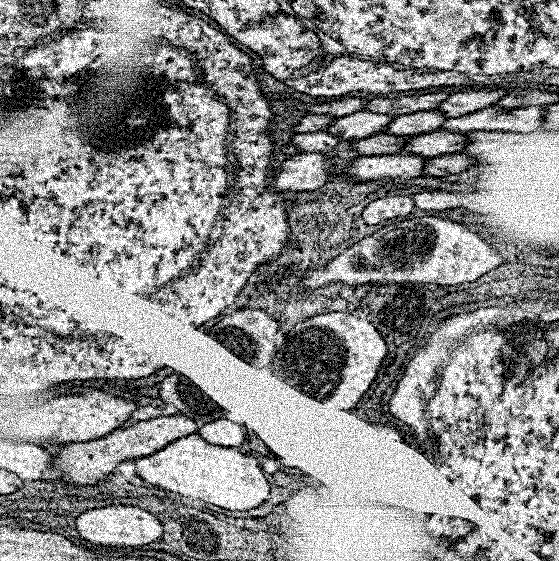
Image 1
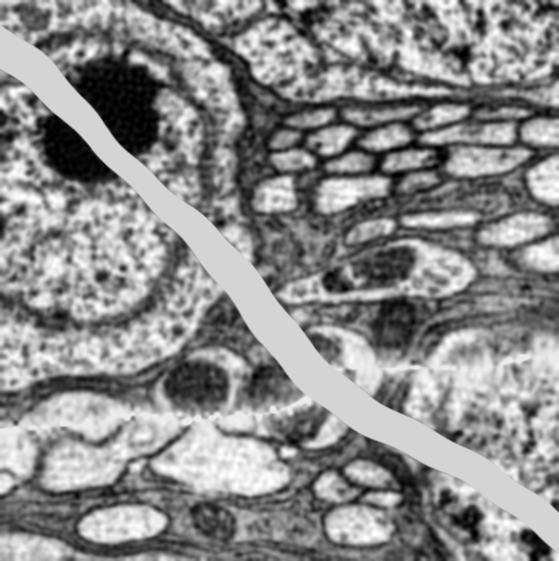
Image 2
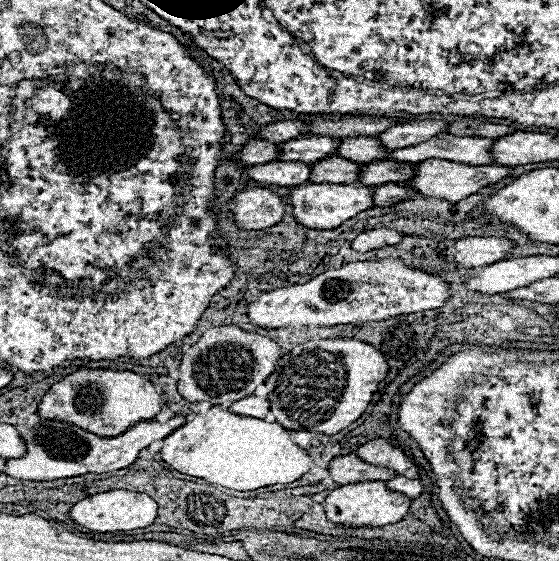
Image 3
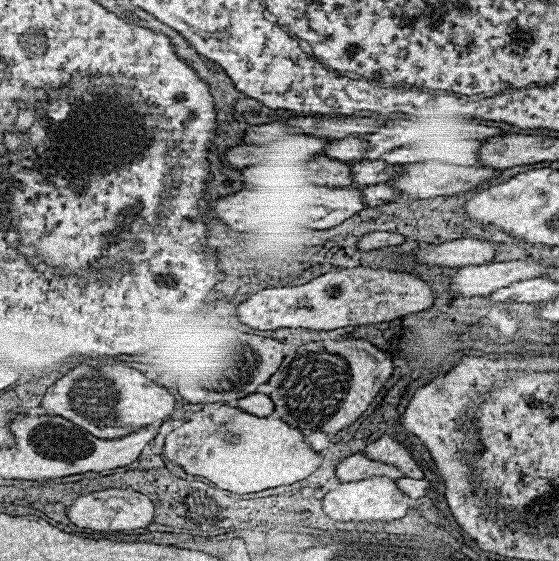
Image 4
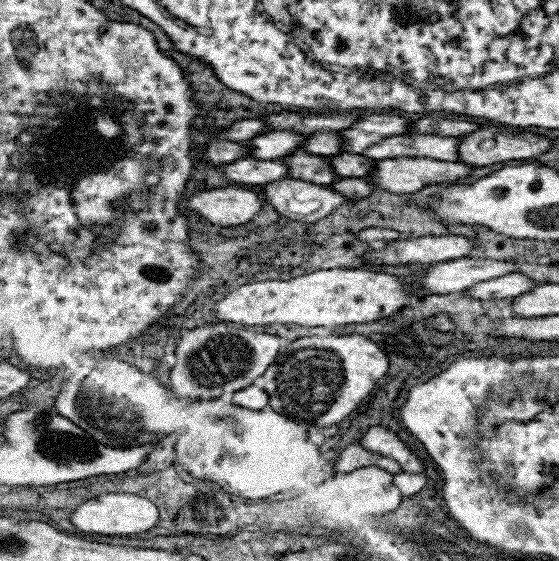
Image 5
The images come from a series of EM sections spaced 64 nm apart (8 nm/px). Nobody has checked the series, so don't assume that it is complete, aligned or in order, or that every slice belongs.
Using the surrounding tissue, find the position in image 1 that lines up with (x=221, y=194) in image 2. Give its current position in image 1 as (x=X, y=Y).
(x=237, y=177)

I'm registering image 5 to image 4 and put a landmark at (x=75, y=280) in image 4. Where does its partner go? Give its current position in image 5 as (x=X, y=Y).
(x=66, y=274)

